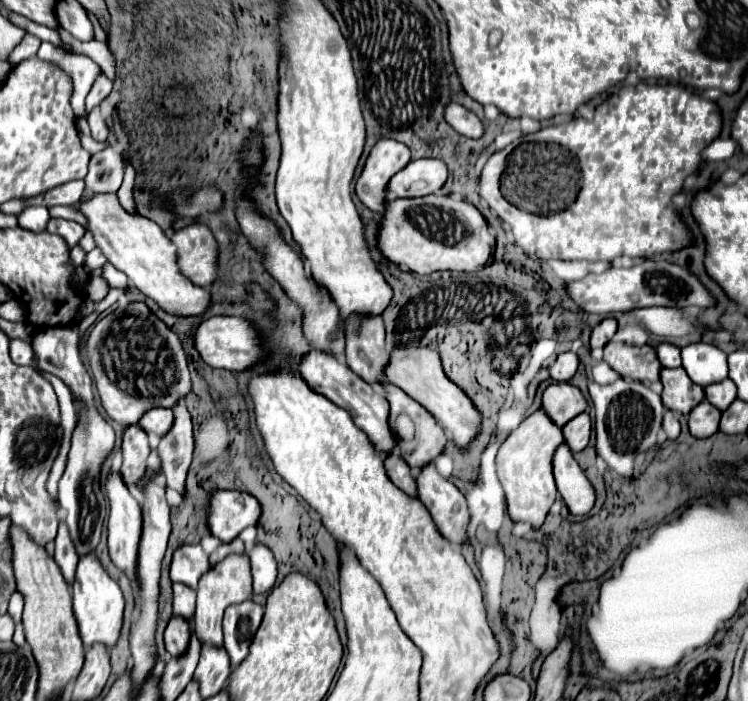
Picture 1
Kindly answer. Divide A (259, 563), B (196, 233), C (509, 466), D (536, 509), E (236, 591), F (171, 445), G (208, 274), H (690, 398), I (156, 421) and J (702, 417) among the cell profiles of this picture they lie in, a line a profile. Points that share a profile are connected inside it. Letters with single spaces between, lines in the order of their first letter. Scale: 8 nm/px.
A
B G
C D
E
F
H
I
J

